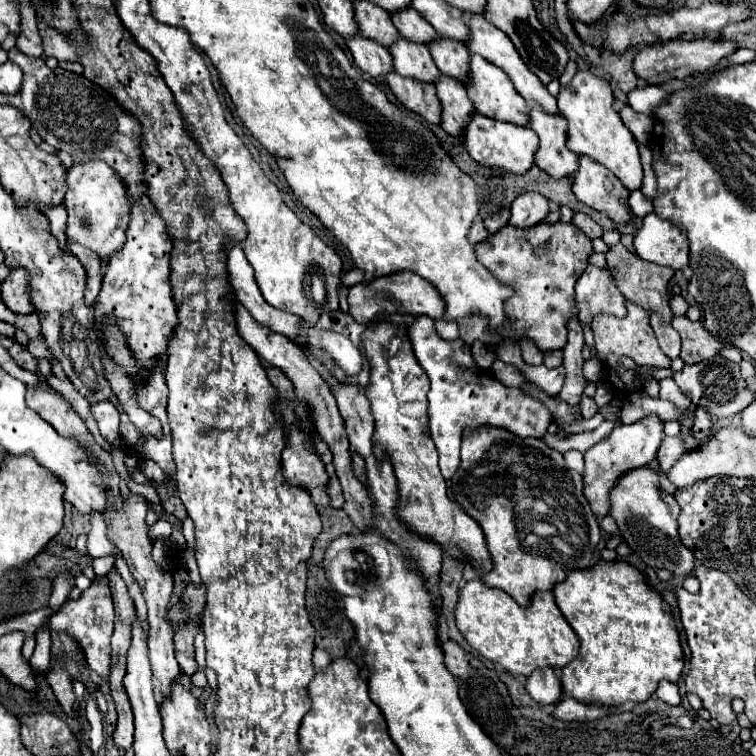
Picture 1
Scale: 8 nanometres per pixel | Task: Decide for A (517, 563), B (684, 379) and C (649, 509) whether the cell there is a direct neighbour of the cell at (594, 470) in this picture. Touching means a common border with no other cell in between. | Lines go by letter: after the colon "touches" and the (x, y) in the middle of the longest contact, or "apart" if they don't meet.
A: touches (586, 498)
B: apart
C: touches (615, 484)

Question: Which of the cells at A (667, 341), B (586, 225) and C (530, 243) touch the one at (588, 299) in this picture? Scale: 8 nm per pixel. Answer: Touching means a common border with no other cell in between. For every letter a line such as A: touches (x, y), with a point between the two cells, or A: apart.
A: touches (617, 286)
B: apart
C: touches (574, 289)

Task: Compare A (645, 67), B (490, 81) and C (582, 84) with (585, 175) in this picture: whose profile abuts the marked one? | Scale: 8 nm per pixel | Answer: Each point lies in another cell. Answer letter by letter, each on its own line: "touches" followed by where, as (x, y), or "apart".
A: apart
B: apart
C: touches (608, 170)

